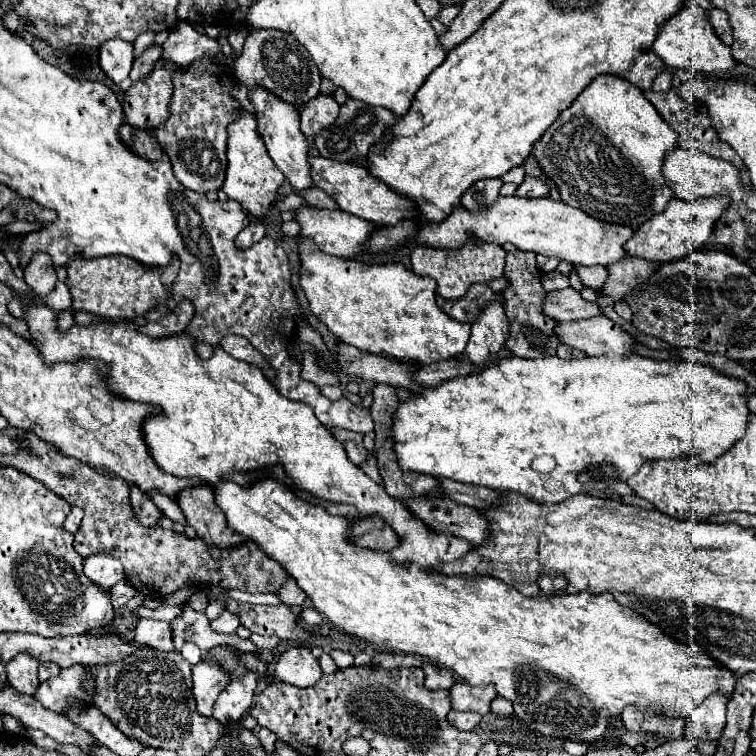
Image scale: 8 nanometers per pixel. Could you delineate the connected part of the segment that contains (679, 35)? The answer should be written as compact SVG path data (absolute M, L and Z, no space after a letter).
M687 2L687 6L679 12L679 14L675 14L669 22L665 22L661 28L659 28L659 34L657 34L657 40L655 40L655 44L653 44L653 52L665 62L665 66L669 66L669 68L675 68L675 70L687 70L687 72L707 72L705 76L709 76L709 74L717 74L717 72L729 72L729 70L733 70L735 66L737 66L737 62L733 60L733 56L731 56L731 48L729 46L725 46L725 44L721 44L721 40L715 36L715 32L713 32L713 26L709 24L709 20L707 20L707 12L701 8L701 6L697 6L697 4L693 4L693 2Z

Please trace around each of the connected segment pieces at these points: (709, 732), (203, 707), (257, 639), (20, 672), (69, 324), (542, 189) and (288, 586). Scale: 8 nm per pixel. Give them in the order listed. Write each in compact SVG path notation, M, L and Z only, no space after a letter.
M711 694L701 706L697 706L685 728L685 736L689 740L703 740L703 742L717 742L725 728L725 708L727 700L723 694Z
M205 660L195 664L191 672L193 672L193 696L197 702L197 712L201 716L211 716L213 702L227 686L229 676L221 666L215 666Z
M251 634L249 640L257 646L257 648L269 648L269 650L273 650L275 646L277 646L277 642L279 642L279 638L277 636L257 636L257 634Z
M17 654L17 658L13 658L7 664L7 682L21 694L33 696L37 686L39 686L39 678L37 678L37 660L33 656L25 656L25 654Z
M71 310L57 312L57 324L59 324L59 330L61 330L61 332L67 332L69 328L73 328L73 326L75 326L75 320L73 320Z
M525 176L525 180L517 186L515 194L519 198L539 198L539 196L547 196L549 194L549 188L541 180L531 178L531 176Z
M293 578L285 580L285 584L281 584L277 596L287 606L303 606L307 600L307 594L297 586L297 582Z

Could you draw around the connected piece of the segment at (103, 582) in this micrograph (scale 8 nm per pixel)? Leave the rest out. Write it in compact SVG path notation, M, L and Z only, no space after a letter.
M109 554L87 556L83 560L83 572L91 582L95 582L97 586L101 586L105 590L109 590L117 582L125 580L121 562L117 558L113 558L113 556L109 556Z

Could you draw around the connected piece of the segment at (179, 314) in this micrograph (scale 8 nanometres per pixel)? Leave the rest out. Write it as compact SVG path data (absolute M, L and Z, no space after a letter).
M183 300L181 304L175 306L175 310L163 318L161 322L157 324L145 324L145 326L139 326L139 332L151 336L151 338L167 338L167 336L175 336L175 334L181 334L189 320L193 318L193 304L189 300Z

